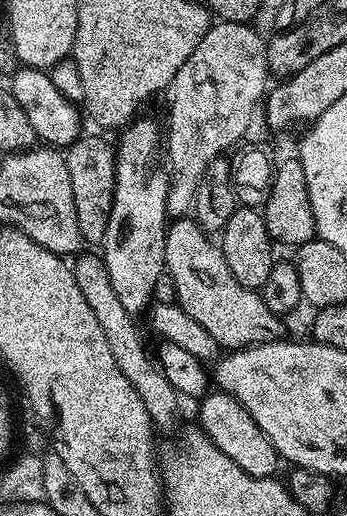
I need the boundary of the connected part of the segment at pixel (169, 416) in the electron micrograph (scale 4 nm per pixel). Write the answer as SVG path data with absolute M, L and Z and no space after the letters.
M81 253L74 262L74 273L78 280L78 288L82 288L82 296L86 296L87 303L94 311L94 316L98 319L98 324L105 333L106 344L109 345L110 352L113 353L114 360L117 361L118 368L126 379L130 380L131 386L140 395L142 404L150 412L153 425L157 429L168 430L175 426L178 420L179 394L166 380L159 370L157 363L150 354L142 348L140 334L134 324L135 317L128 314L122 304L118 301L118 296L111 287L109 273L99 255Z

